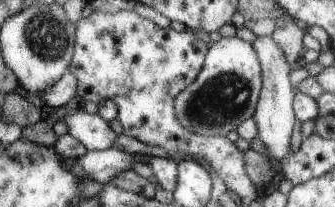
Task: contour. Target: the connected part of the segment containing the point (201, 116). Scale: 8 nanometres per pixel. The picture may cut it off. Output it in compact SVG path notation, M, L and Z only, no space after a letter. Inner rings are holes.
M222 37L218 42L212 43L211 50L205 59L205 66L199 72L198 78L193 80L175 100L178 121L187 130L206 137L227 137L231 131L236 131L239 124L249 120L254 114L259 90L262 90L262 61L258 52L255 52L254 44L245 42L237 37Z

